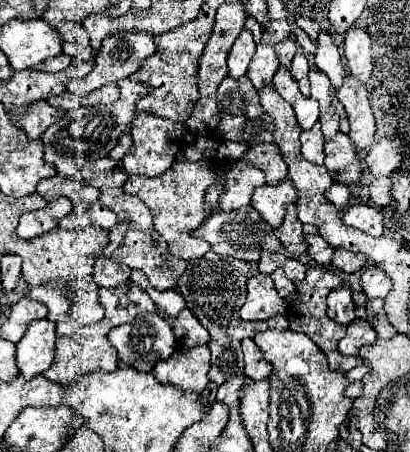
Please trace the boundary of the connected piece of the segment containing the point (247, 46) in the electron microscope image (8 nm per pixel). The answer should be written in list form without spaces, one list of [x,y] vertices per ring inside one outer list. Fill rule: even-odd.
[[[242,29],[242,33],[238,35],[228,55],[230,77],[240,79],[242,75],[246,75],[246,69],[250,65],[250,57],[254,57],[254,51],[256,51],[256,43],[252,39],[252,33],[248,29]]]

